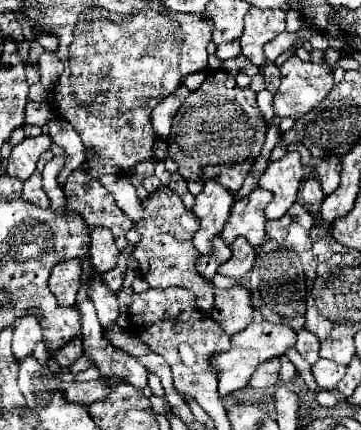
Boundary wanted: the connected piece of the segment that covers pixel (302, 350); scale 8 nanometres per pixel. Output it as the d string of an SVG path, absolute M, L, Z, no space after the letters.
M308 329L298 331L294 347L310 365L314 365L318 361L318 337L314 337L314 333L310 333Z

